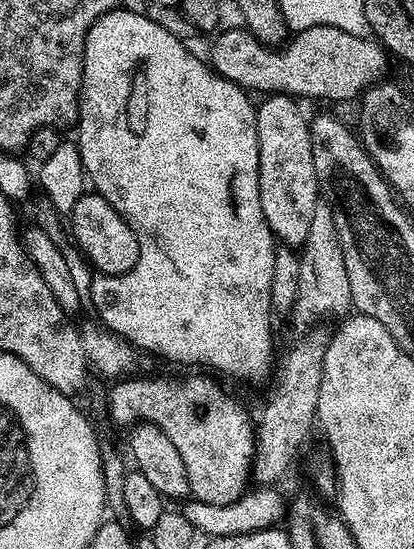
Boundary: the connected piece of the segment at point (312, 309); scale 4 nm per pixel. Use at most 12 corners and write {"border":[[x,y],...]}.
{"border":[[328,201],[300,247],[291,311],[305,330],[351,310],[343,244]]}

